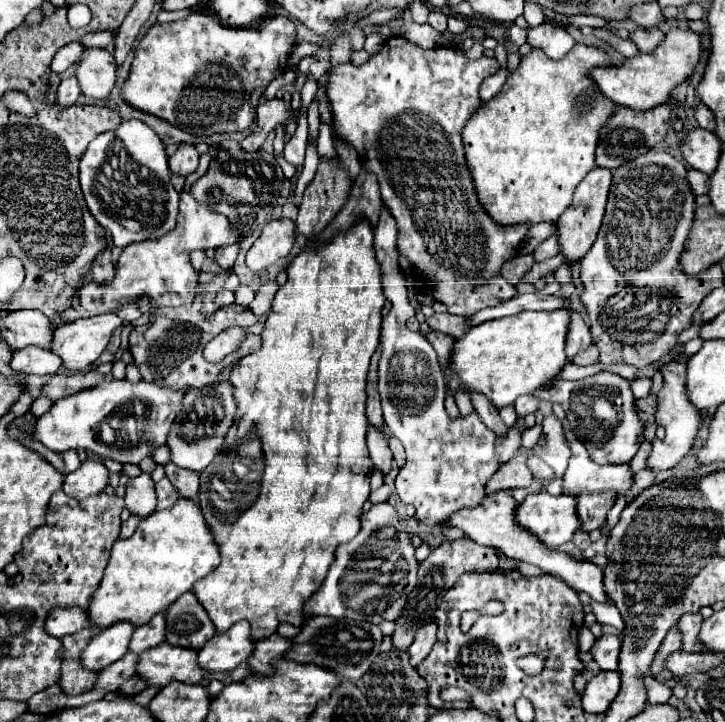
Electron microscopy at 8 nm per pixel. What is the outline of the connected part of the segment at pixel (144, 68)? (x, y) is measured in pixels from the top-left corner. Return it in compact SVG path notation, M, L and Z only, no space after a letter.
M192 12L190 16L168 22L154 24L146 36L140 40L130 76L122 86L122 100L136 110L152 114L168 124L186 130L196 136L212 136L222 132L248 132L254 122L256 108L252 106L252 90L260 86L268 86L278 74L282 74L288 64L288 56L296 44L296 26L290 18L270 14L260 24L250 28L230 28L218 22L216 16L206 12Z

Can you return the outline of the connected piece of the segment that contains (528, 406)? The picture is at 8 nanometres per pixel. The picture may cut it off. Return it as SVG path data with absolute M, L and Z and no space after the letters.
M526 396L526 398L518 398L518 402L514 402L518 416L528 416L532 412L536 412L538 408L538 400L534 396Z

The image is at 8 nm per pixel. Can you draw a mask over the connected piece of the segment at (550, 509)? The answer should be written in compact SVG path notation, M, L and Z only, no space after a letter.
M530 494L522 504L518 504L516 520L518 526L530 530L530 534L534 534L540 542L546 542L546 548L558 548L560 544L572 540L574 532L580 528L576 498L570 494Z

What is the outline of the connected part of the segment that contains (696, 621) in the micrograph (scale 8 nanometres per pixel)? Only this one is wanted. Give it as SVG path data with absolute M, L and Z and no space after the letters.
M684 614L678 620L678 628L684 636L684 650L686 652L704 652L704 646L698 642L698 632L700 632L702 616L700 614Z

